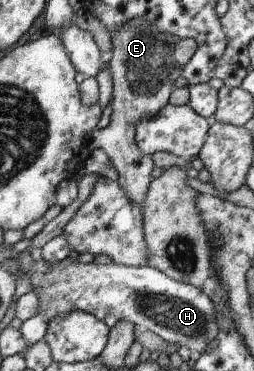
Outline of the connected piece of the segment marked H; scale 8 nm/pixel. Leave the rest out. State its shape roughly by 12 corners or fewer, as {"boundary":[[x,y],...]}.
{"boundary":[[34,262],[47,322],[114,315],[204,353],[206,288],[148,265]]}

